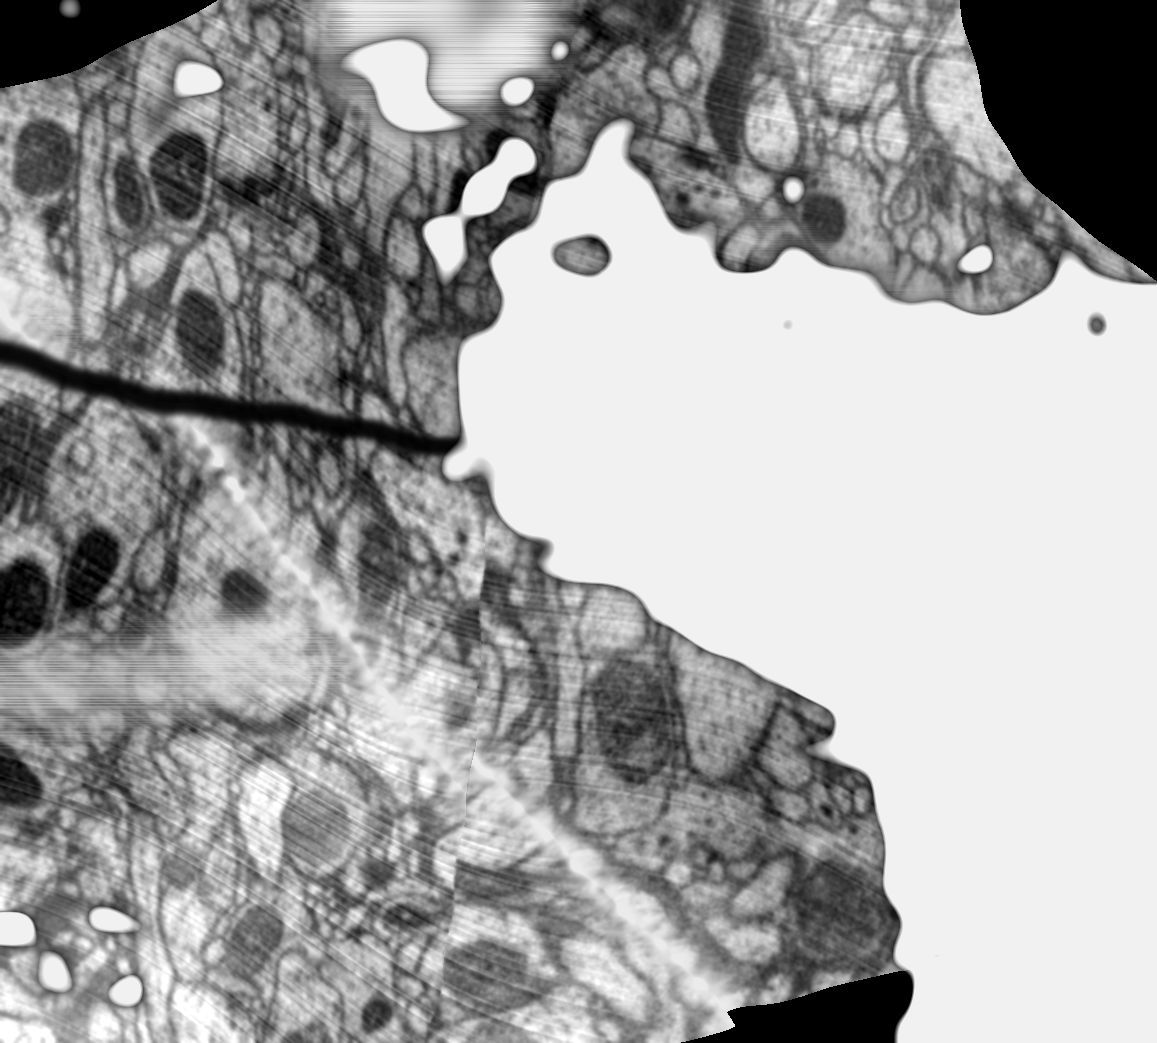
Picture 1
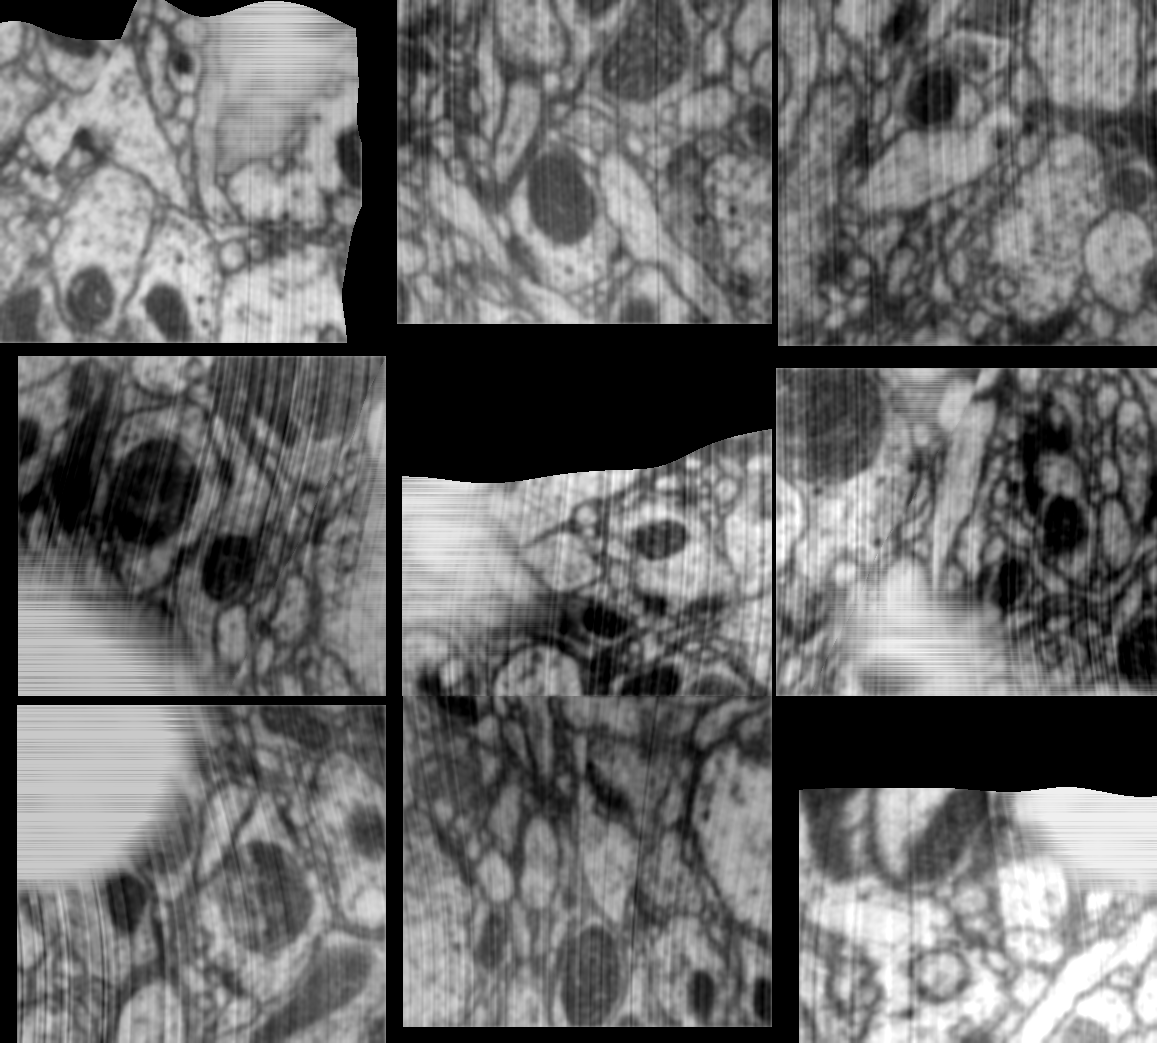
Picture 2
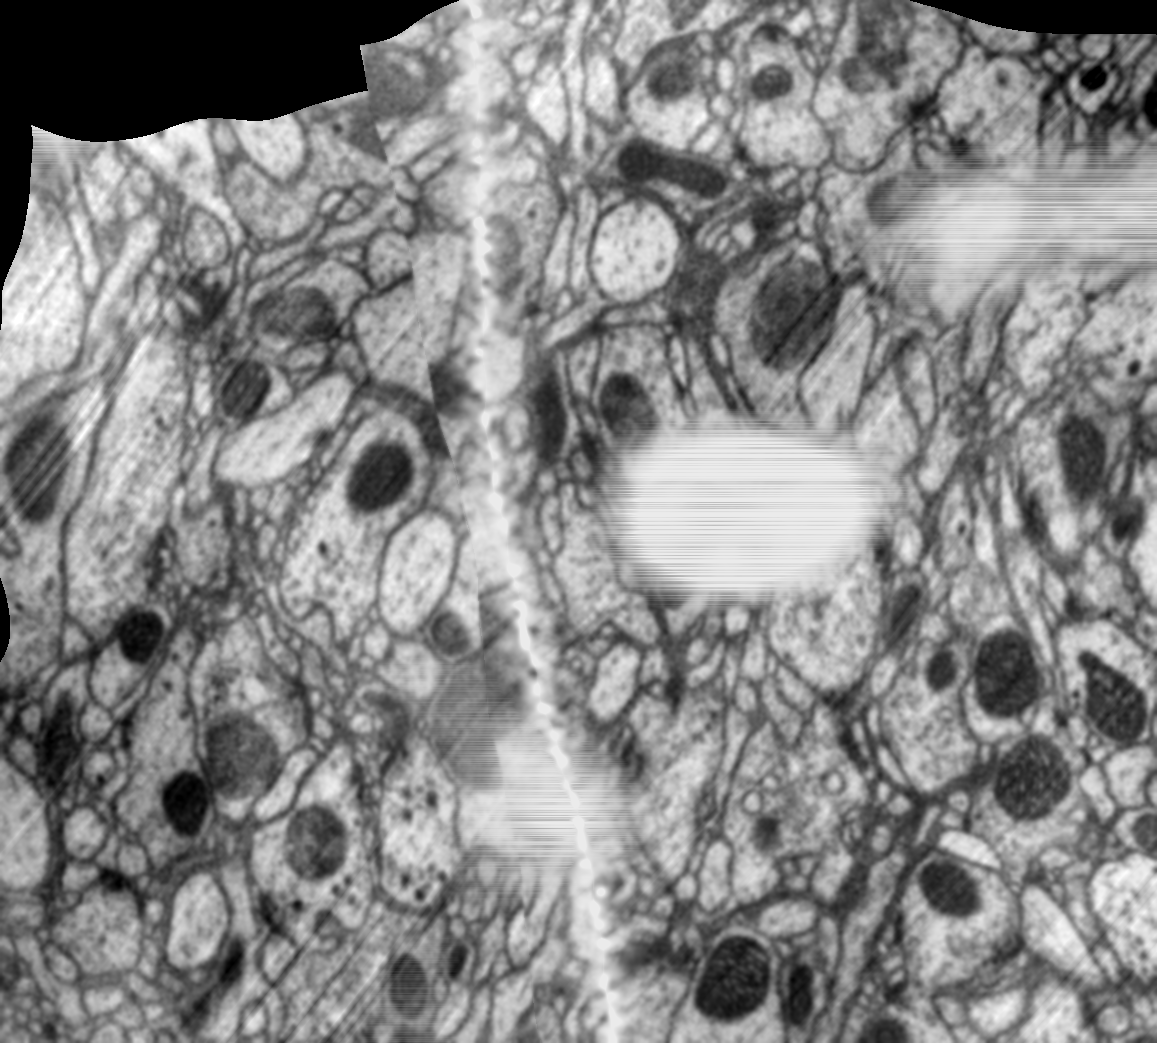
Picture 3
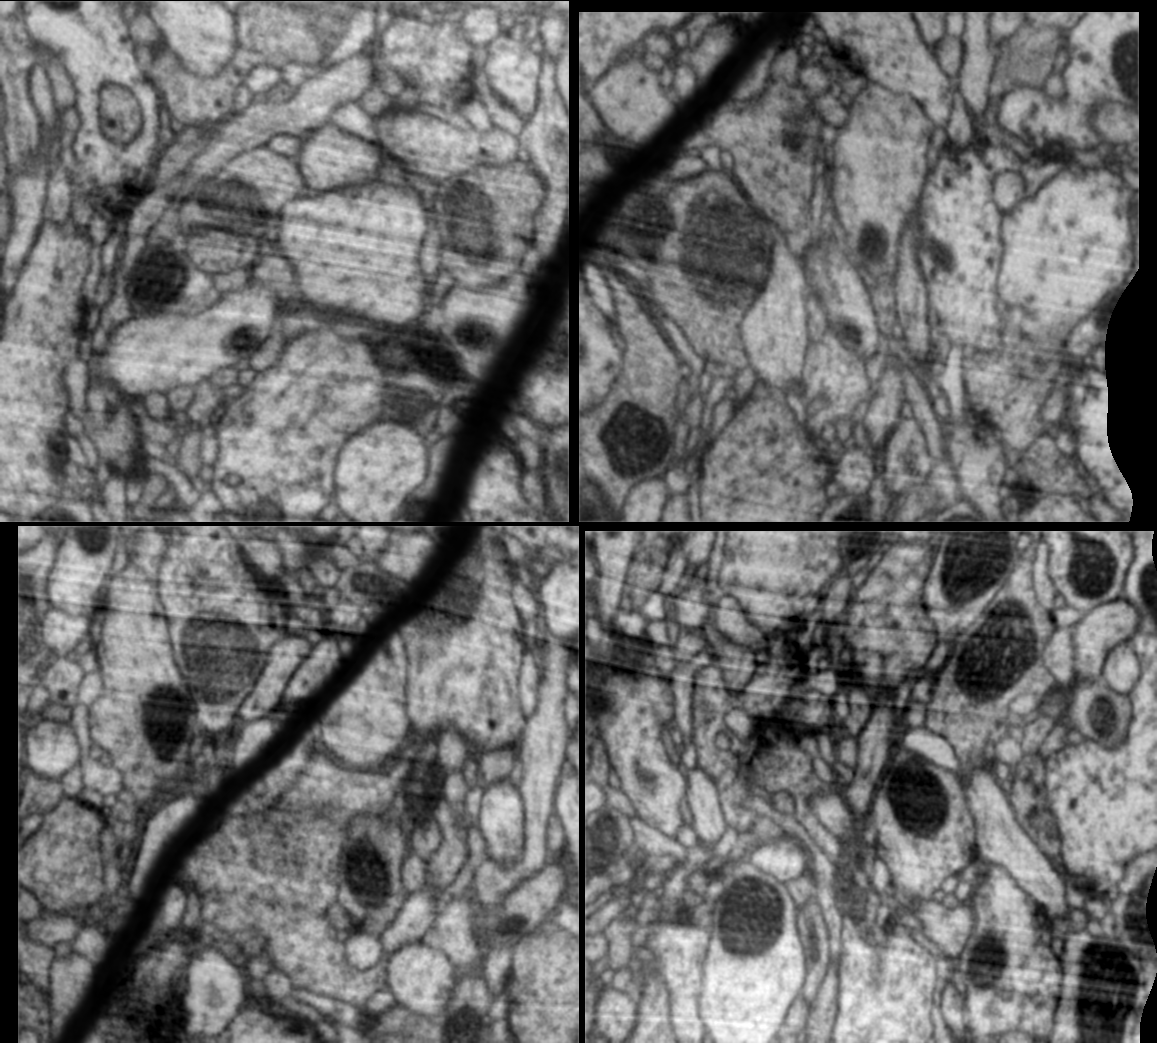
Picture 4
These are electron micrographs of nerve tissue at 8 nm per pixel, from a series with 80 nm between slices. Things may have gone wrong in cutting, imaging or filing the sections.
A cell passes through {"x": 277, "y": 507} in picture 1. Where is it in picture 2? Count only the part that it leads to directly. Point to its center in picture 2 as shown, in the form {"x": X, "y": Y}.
{"x": 293, "y": 691}

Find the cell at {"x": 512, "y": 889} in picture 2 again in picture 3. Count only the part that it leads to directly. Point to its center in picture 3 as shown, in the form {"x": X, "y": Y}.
{"x": 907, "y": 542}

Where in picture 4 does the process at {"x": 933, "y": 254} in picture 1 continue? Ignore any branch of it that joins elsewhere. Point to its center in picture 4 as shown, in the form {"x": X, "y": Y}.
{"x": 62, "y": 632}

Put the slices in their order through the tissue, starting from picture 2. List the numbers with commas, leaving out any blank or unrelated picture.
2, 4, 3, 1

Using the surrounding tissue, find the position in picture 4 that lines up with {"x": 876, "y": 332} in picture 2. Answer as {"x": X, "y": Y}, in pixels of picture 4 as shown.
{"x": 136, "y": 531}

